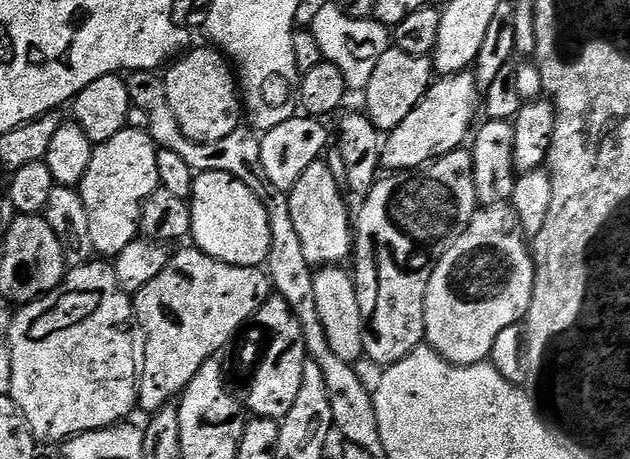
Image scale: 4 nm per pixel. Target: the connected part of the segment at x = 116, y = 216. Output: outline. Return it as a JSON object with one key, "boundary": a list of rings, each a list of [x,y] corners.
{"boundary":[[[127,127],[120,134],[108,138],[108,142],[95,147],[80,191],[90,219],[92,246],[99,257],[115,258],[129,243],[139,239],[142,203],[160,186],[157,157],[158,148],[149,131]]]}

